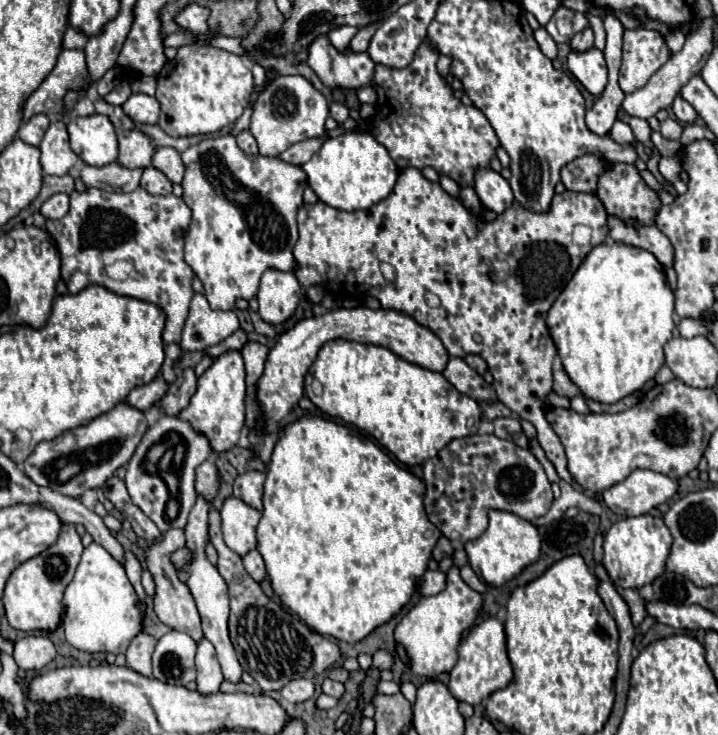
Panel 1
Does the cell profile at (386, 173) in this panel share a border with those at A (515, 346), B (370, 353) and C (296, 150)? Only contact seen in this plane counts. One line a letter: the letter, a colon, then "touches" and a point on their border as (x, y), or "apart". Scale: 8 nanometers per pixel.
A: touches (366, 208)
B: apart
C: touches (313, 154)

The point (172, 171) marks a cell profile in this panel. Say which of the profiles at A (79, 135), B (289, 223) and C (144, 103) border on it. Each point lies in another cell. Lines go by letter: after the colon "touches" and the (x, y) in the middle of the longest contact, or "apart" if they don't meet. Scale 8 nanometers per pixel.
A: apart
B: touches (184, 168)
C: apart

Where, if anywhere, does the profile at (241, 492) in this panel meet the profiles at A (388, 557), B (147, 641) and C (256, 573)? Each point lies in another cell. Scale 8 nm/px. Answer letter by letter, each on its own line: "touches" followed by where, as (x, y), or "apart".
A: touches (262, 491)
B: apart
C: apart

